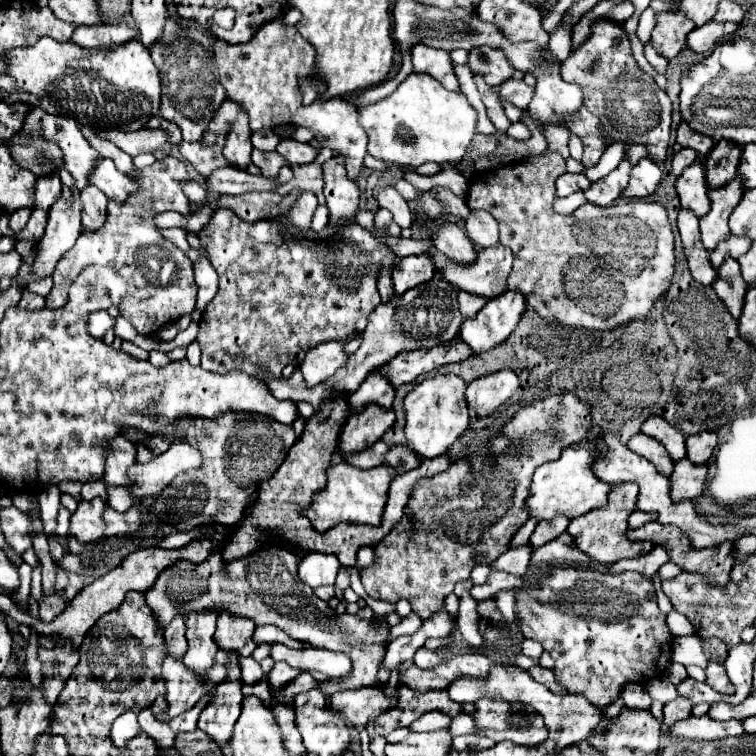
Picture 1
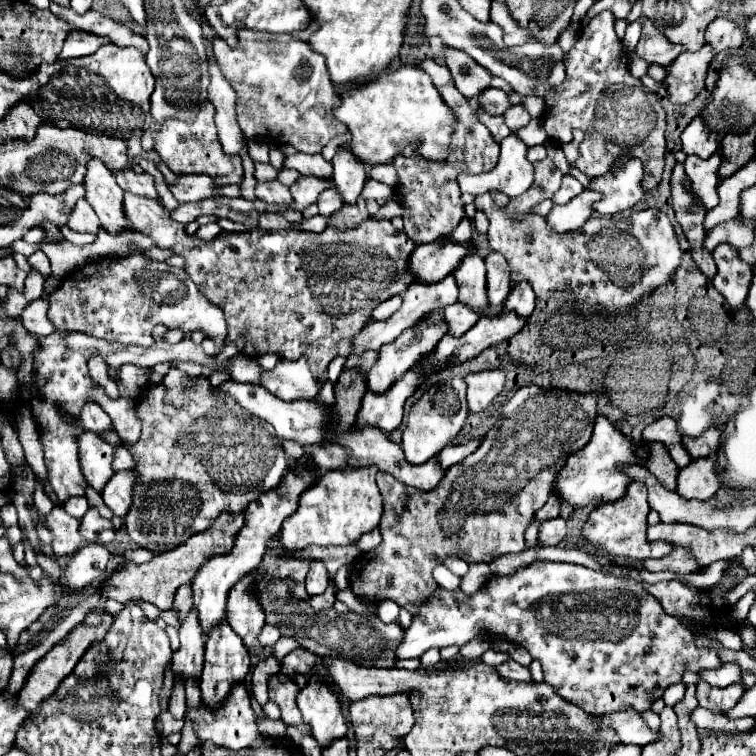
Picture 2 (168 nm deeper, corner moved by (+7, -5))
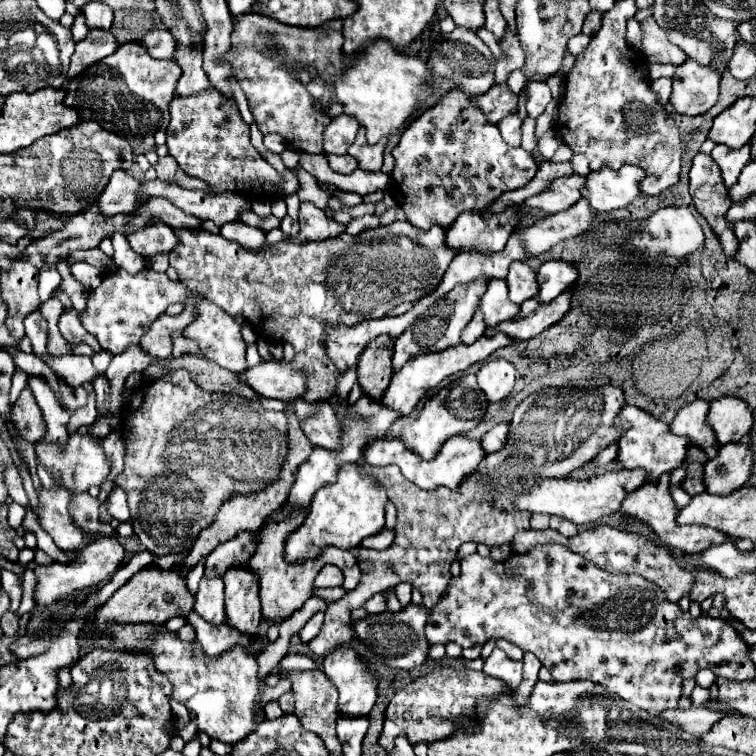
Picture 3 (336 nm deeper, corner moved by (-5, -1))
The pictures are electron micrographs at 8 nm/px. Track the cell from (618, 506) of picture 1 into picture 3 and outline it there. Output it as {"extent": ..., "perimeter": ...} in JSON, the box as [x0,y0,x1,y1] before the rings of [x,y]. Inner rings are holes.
{"extent":[620,475,726,553],"perimeter":[[[662,475],[656,483],[648,483],[642,485],[640,489],[636,489],[636,493],[630,493],[624,499],[624,505],[620,507],[620,513],[626,517],[632,517],[644,525],[648,525],[652,529],[652,533],[656,533],[658,537],[658,545],[668,547],[672,551],[680,549],[684,553],[700,553],[702,549],[708,549],[708,545],[712,543],[720,543],[726,539],[724,533],[716,531],[716,529],[708,529],[708,527],[698,527],[698,525],[686,525],[686,527],[678,527],[676,525],[676,515],[678,509],[668,493],[668,475]]]}

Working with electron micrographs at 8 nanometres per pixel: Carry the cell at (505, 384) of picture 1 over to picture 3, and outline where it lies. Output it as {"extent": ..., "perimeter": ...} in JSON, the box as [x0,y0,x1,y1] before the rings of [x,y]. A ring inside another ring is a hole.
{"extent":[476,359,516,403],"perimeter":[[[494,359],[484,363],[476,375],[478,375],[478,385],[484,391],[486,399],[490,403],[498,403],[506,395],[510,395],[516,379],[516,369],[506,359]]]}

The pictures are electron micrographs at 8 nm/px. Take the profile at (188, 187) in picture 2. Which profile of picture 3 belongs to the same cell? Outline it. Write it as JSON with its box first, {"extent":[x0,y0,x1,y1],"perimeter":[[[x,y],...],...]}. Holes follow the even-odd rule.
{"extent":[154,155,178,181],"perimeter":[[[170,155],[162,157],[156,165],[154,165],[156,173],[158,173],[158,179],[162,181],[176,181],[176,171],[178,171],[178,163],[176,159],[172,159]]]}

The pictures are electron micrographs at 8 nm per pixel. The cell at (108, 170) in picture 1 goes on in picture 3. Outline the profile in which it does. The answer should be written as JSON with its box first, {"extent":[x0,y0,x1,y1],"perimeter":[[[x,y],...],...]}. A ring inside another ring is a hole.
{"extent":[170,221,456,401],"perimeter":[[[394,221],[390,225],[380,225],[374,229],[364,229],[358,235],[340,233],[338,237],[328,237],[324,241],[312,241],[304,245],[296,245],[292,241],[280,241],[276,245],[266,245],[256,251],[248,251],[237,242],[228,240],[220,234],[212,234],[204,229],[174,229],[180,245],[170,253],[170,265],[178,271],[178,277],[190,287],[204,293],[210,301],[222,307],[232,317],[242,315],[248,325],[254,329],[258,339],[266,343],[290,343],[296,351],[294,365],[296,369],[306,369],[312,377],[312,391],[306,391],[302,399],[308,401],[328,401],[336,393],[336,385],[340,379],[340,369],[328,361],[324,351],[324,333],[332,325],[358,325],[366,319],[386,317],[390,309],[408,301],[416,301],[428,291],[432,291],[448,269],[452,257],[456,255],[452,249],[442,245],[446,231],[442,227],[432,227],[430,231],[422,231],[408,221]],[[406,237],[414,245],[430,251],[430,253],[386,253],[386,241]]]}

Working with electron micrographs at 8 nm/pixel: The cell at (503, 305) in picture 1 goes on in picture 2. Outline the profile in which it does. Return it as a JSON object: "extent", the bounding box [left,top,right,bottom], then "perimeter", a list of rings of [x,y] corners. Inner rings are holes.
{"extent":[504,281,536,317],"perimeter":[[[522,281],[514,285],[510,297],[504,303],[504,309],[514,309],[522,317],[530,317],[536,305],[536,293],[532,291],[532,285],[528,281]]]}

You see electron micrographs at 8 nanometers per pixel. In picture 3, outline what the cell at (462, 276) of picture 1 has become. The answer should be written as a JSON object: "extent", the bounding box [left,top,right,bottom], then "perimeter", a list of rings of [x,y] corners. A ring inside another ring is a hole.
{"extent":[506,261,538,305],"perimeter":[[[514,261],[510,265],[506,283],[508,283],[508,289],[510,289],[510,301],[516,303],[516,305],[520,305],[526,299],[536,297],[536,293],[538,293],[536,273],[522,261]]]}

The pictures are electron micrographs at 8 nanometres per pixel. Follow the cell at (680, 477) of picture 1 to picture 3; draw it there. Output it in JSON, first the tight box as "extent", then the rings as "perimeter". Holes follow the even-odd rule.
{"extent":[704,439,752,493],"perimeter":[[[744,439],[742,443],[728,443],[718,449],[714,459],[704,463],[704,483],[708,493],[734,493],[740,489],[748,477],[752,467],[750,443]]]}

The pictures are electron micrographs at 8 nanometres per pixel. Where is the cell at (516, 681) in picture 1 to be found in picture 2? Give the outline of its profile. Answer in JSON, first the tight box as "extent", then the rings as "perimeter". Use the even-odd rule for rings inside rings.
{"extent":[602,711,662,745],"perimeter":[[[620,711],[620,713],[612,713],[612,715],[604,715],[602,717],[604,723],[612,723],[614,731],[620,735],[622,743],[634,743],[634,745],[648,745],[658,741],[662,735],[658,731],[652,731],[646,721],[642,719],[642,715],[638,711]]]}

